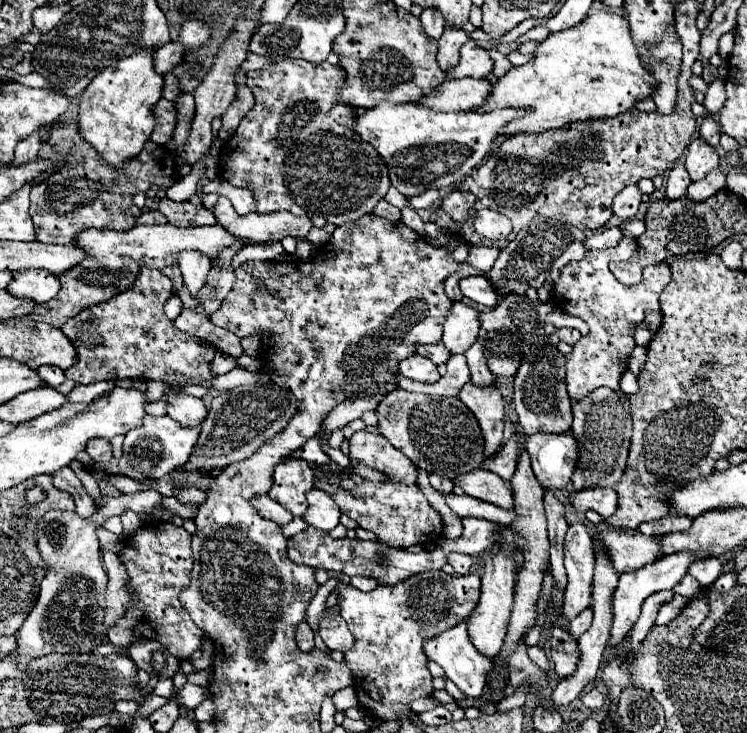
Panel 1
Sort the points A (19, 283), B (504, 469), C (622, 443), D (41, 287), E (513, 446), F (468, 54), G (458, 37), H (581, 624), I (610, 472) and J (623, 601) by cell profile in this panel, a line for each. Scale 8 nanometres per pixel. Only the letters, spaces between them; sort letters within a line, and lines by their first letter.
A D
B E
C I
F
G
H
J

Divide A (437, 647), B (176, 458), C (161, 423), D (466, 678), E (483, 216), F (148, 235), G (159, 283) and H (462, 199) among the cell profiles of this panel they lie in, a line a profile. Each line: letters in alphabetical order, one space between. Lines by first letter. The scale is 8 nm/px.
A D
B C
E
F
G
H

